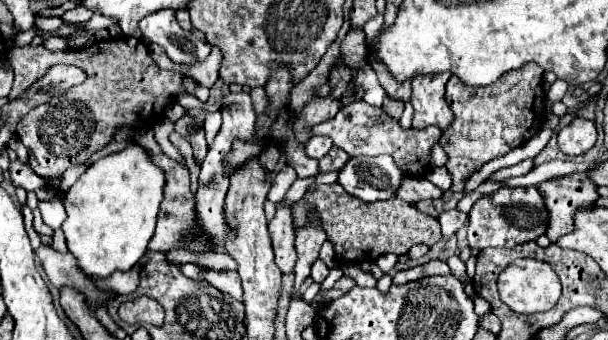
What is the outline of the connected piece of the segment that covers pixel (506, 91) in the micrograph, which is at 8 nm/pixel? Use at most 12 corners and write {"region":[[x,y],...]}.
{"region":[[536,63],[486,89],[446,83],[452,193],[546,121]]}

